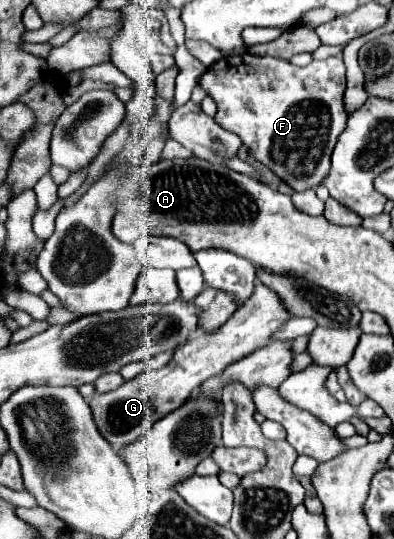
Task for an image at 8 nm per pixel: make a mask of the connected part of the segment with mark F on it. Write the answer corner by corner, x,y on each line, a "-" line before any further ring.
251,53
231,55
207,69
201,77
201,87
217,103
217,125
239,135
249,155
273,171
293,191
315,189
325,181
331,169
333,147
347,125
347,111
343,105
345,65
341,55
325,61
311,61
307,67
295,67
283,59
257,57

